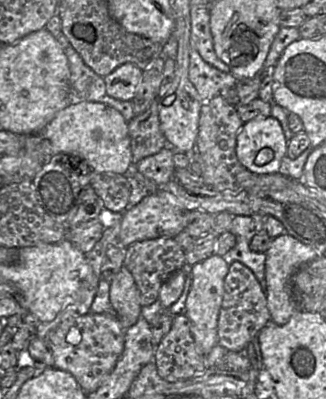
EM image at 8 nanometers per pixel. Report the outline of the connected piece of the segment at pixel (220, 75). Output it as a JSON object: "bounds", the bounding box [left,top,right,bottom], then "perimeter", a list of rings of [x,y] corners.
{"bounds":[189,46,238,101],"perimeter":[[[193,46],[189,54],[189,80],[202,101],[219,95],[222,88],[235,87],[238,81],[231,73],[224,73],[204,61]]]}

